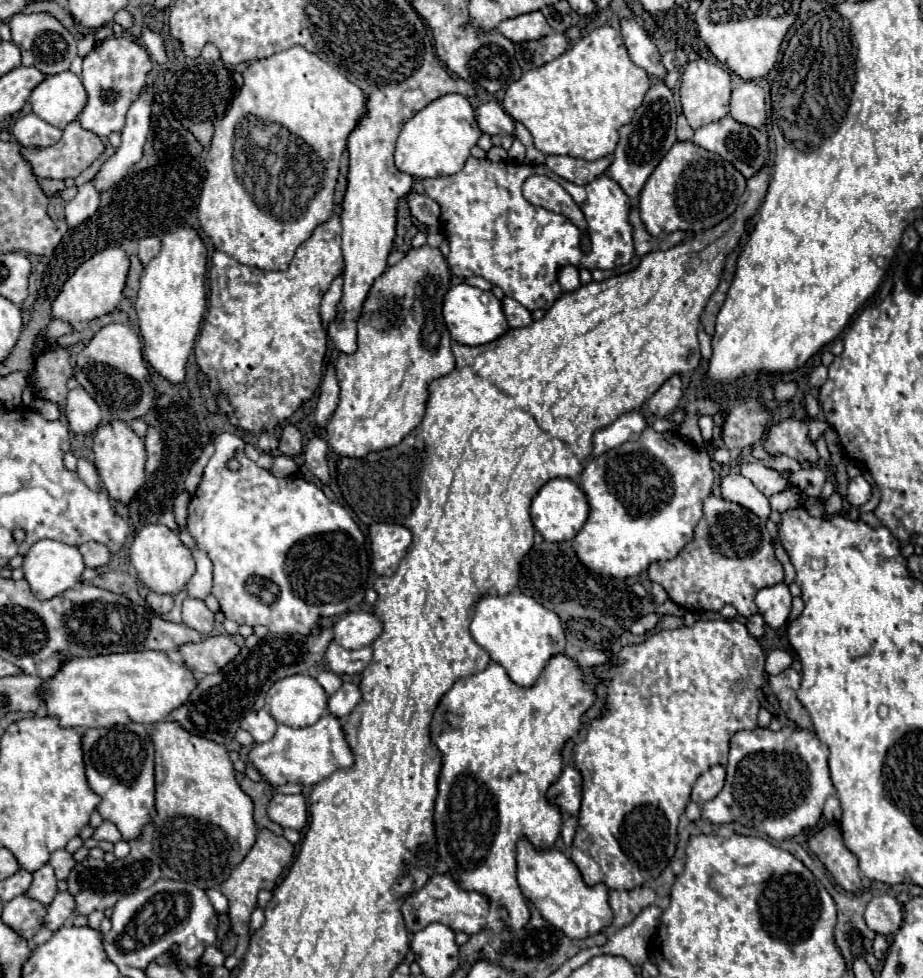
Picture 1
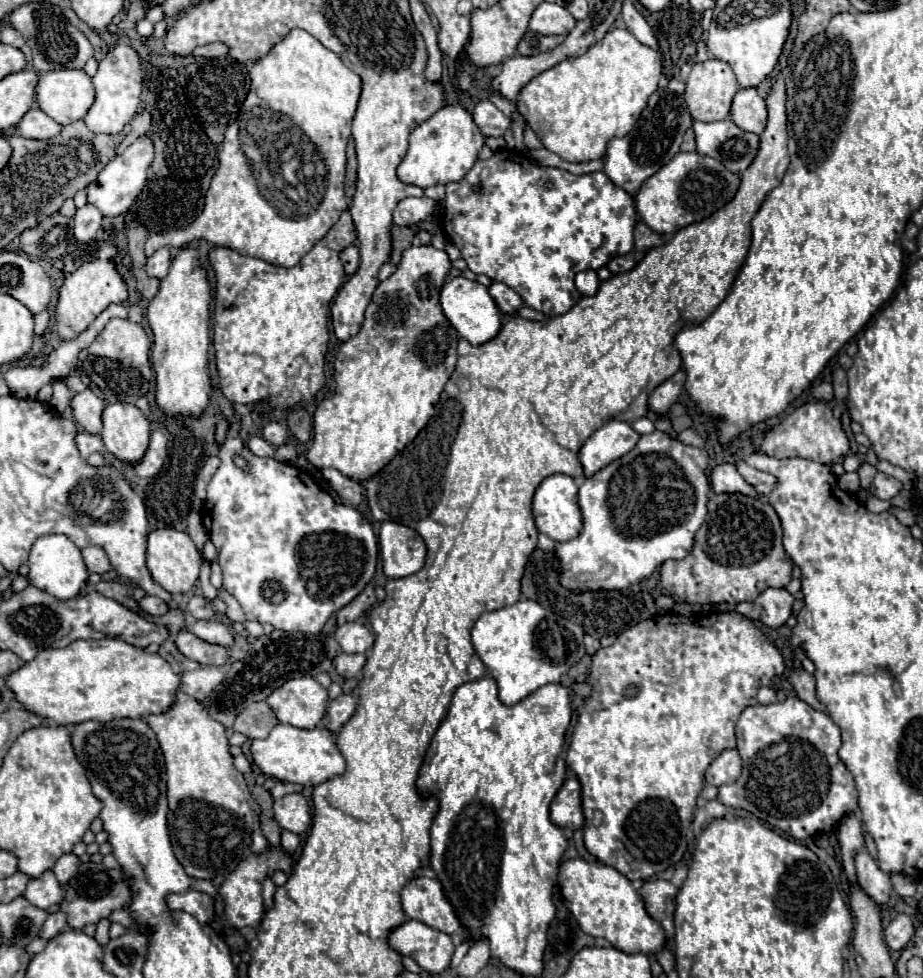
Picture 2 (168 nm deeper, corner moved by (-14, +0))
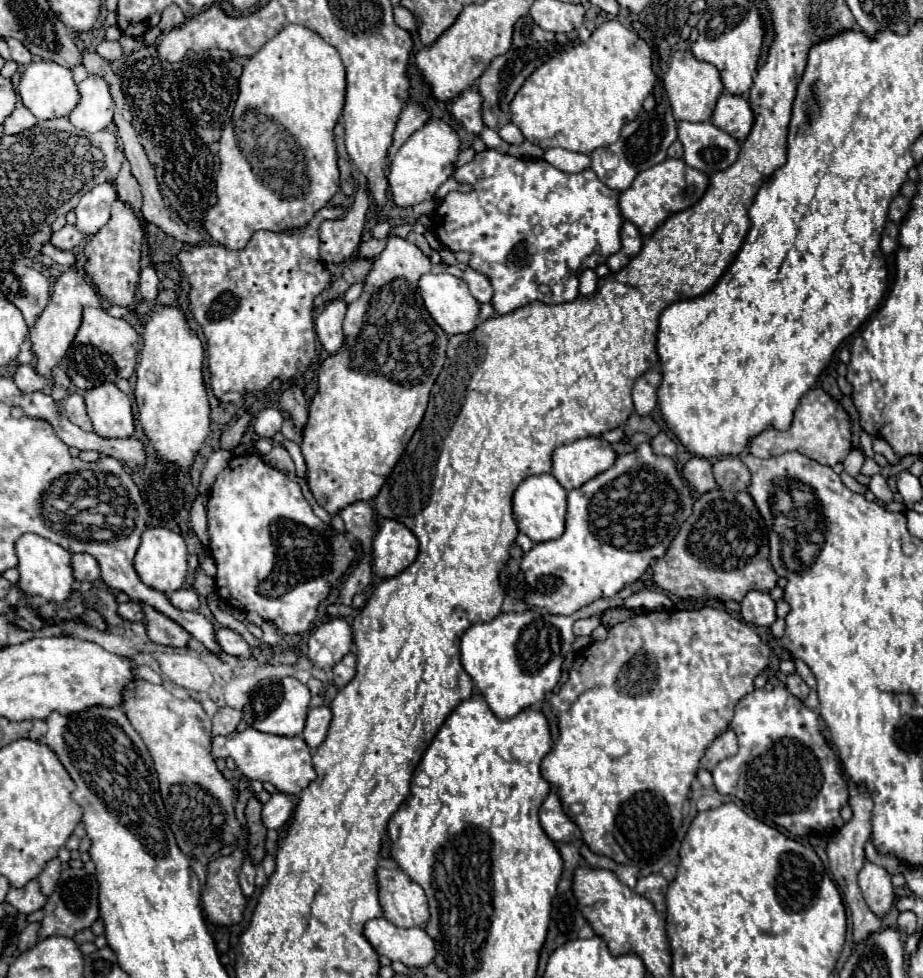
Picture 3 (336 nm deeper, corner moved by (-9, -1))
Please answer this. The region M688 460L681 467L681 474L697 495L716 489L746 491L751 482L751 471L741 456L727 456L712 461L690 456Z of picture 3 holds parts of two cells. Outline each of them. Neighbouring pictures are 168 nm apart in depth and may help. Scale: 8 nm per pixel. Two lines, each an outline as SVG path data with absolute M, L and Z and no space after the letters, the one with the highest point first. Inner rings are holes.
M690 456L688 460L684 467L681 467L681 474L693 488L695 494L702 495L710 492L710 490L718 489L712 461L696 456Z
M727 456L712 460L718 489L746 491L751 482L751 471L741 456Z

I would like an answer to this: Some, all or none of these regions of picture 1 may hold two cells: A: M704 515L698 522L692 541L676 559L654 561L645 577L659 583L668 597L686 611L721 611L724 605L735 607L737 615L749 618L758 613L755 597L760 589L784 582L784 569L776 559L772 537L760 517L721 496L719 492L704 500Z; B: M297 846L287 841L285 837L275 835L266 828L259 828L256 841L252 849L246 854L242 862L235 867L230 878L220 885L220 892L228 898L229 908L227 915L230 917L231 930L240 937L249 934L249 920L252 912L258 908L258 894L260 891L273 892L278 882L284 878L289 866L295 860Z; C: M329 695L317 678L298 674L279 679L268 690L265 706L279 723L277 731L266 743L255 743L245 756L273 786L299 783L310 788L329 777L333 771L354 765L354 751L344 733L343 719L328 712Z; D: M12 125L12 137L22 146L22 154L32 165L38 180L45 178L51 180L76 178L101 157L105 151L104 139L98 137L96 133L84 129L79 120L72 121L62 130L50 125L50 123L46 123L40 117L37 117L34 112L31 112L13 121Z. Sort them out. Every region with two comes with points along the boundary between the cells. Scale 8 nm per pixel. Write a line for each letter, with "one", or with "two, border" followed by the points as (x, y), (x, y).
A: one
B: one
C: two, border (327, 712), (314, 724), (307, 726), (295, 727), (282, 723), (279, 724)
D: two, border (63, 130), (59, 139), (47, 147), (23, 148)

